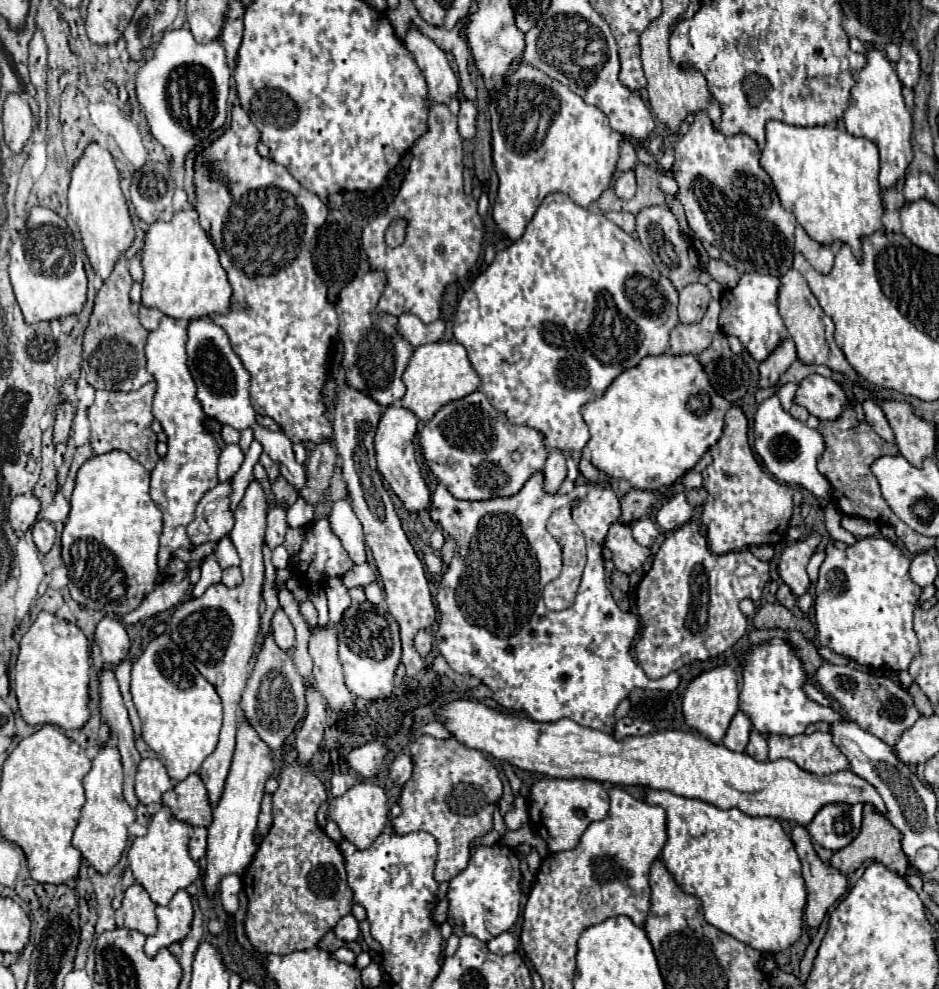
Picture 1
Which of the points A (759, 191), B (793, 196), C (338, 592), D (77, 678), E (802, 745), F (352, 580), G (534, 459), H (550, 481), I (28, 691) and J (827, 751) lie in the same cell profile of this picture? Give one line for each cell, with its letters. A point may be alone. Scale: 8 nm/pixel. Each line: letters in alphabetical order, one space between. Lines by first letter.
A
B
C
D I
E J
F
G
H

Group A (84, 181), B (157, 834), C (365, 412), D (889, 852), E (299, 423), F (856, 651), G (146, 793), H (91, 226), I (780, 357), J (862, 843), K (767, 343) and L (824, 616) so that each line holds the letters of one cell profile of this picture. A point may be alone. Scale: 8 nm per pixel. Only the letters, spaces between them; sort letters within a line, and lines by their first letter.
A H
B
C
D J
E
F L
G
I
K

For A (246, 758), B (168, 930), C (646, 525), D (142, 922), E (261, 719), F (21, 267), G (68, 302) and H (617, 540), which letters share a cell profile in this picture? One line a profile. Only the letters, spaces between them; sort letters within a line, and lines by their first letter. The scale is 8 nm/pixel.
A
B
C
D
E
F G
H

